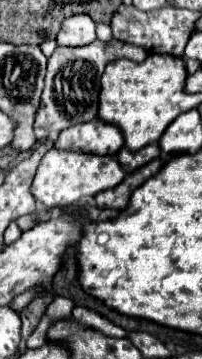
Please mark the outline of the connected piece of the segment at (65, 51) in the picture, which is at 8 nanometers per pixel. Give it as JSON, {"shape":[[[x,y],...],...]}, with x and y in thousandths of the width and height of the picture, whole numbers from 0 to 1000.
{"shape":[[[470,111],[470,117],[450,117],[431,128],[391,128],[391,134],[292,128],[233,178],[203,301],[183,301],[183,323],[173,323],[173,345],[163,345],[173,379],[223,384],[243,368],[302,368],[361,345],[470,334],[480,295],[490,295],[490,217],[500,217],[520,184],[579,162],[639,162],[639,167],[698,173],[728,162],[728,139],[599,117],[599,111],[550,111],[540,123]]]}

